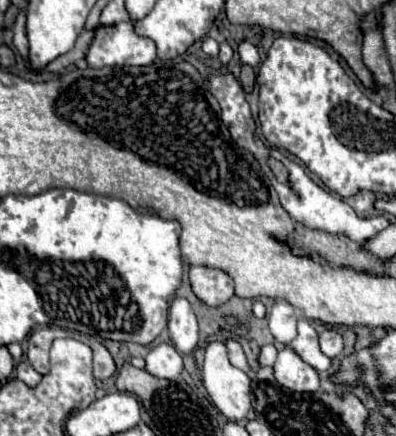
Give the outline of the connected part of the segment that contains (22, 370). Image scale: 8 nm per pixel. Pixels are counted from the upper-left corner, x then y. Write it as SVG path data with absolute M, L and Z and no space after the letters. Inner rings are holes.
M21 362L21 364L17 364L17 380L21 380L21 382L25 382L27 386L37 386L39 382L41 382L41 374L35 370L35 368L31 368L27 362Z

